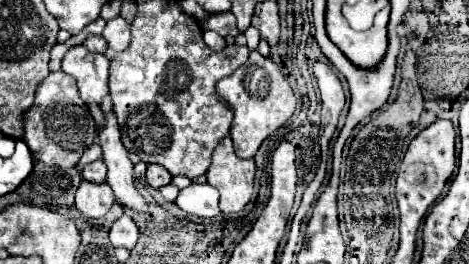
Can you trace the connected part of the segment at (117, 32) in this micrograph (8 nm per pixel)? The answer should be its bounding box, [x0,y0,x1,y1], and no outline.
[102,16,130,58]

